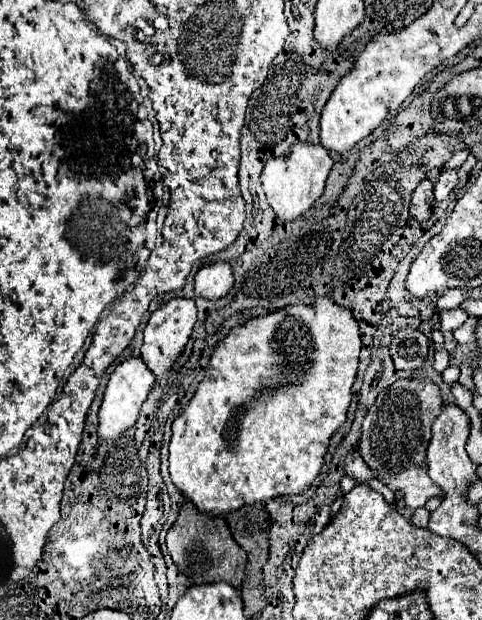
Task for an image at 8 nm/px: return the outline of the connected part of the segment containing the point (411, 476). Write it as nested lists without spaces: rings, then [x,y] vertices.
[[[414,465],[408,467],[400,473],[382,473],[376,471],[376,479],[380,483],[384,483],[390,491],[394,493],[402,493],[402,501],[406,507],[410,507],[412,511],[416,507],[424,507],[424,503],[432,497],[444,497],[442,489],[438,489],[438,485],[434,485],[434,481],[430,481],[428,477],[428,469]]]

